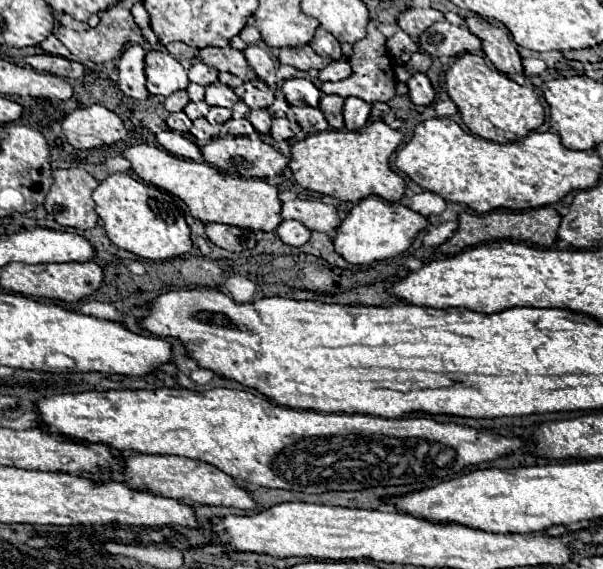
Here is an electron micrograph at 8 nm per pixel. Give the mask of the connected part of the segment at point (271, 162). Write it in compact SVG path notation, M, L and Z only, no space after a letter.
M218 136L218 138L212 138L208 144L204 144L200 152L208 164L242 178L272 178L280 174L288 164L288 158L282 156L276 148L260 140L250 140L248 136L226 136L226 138Z

